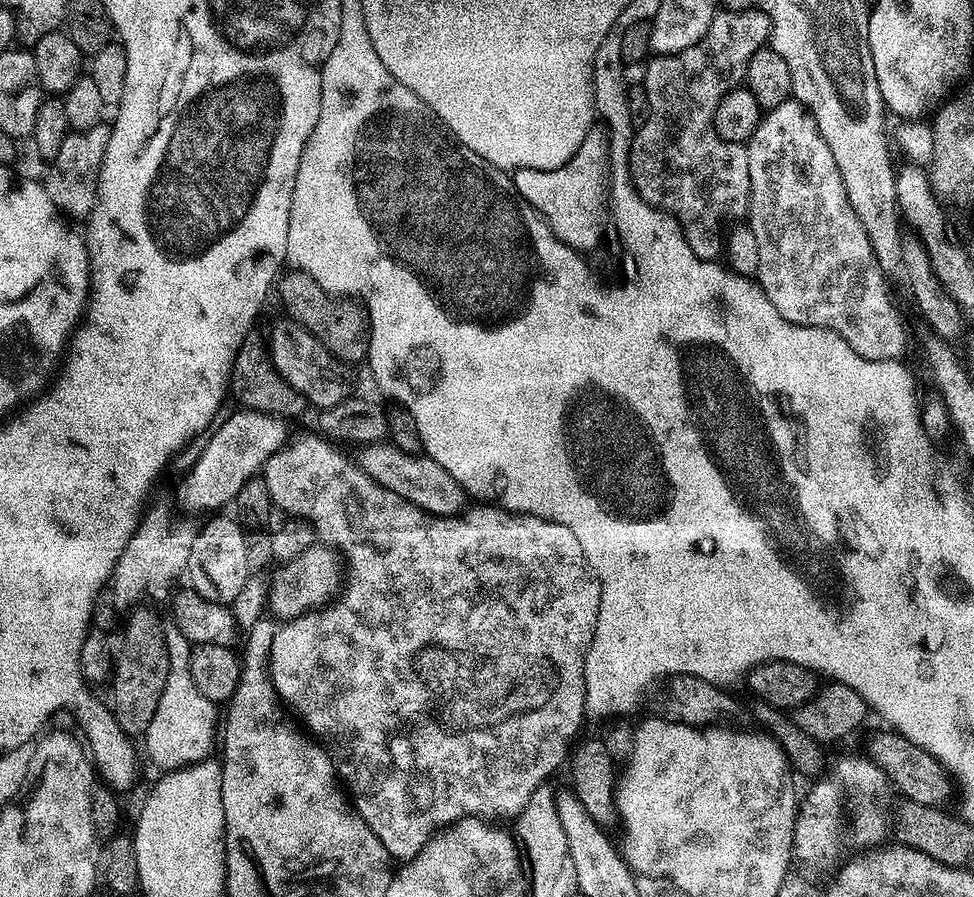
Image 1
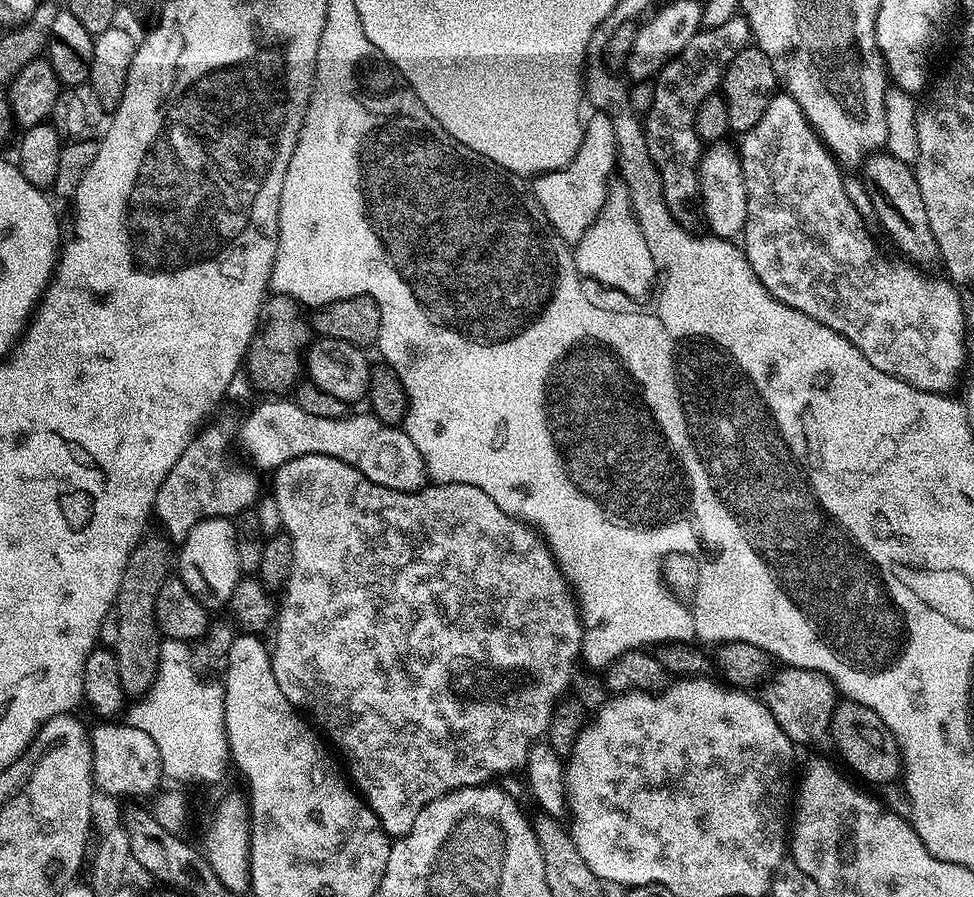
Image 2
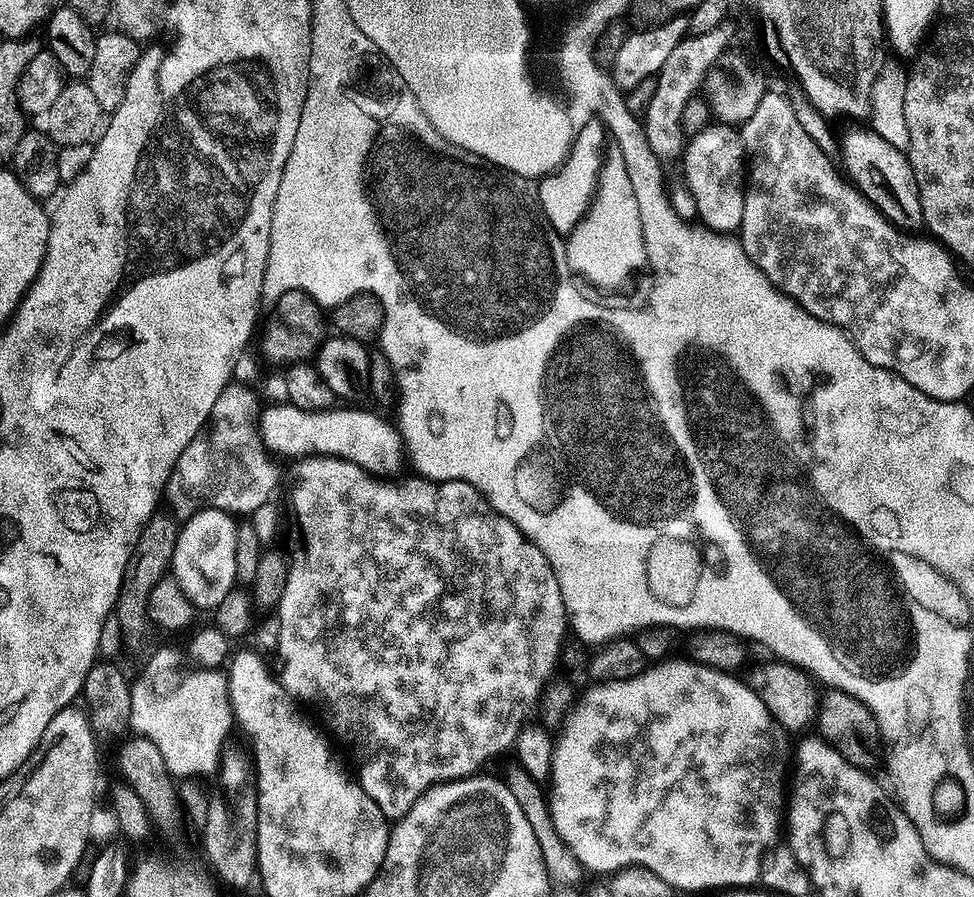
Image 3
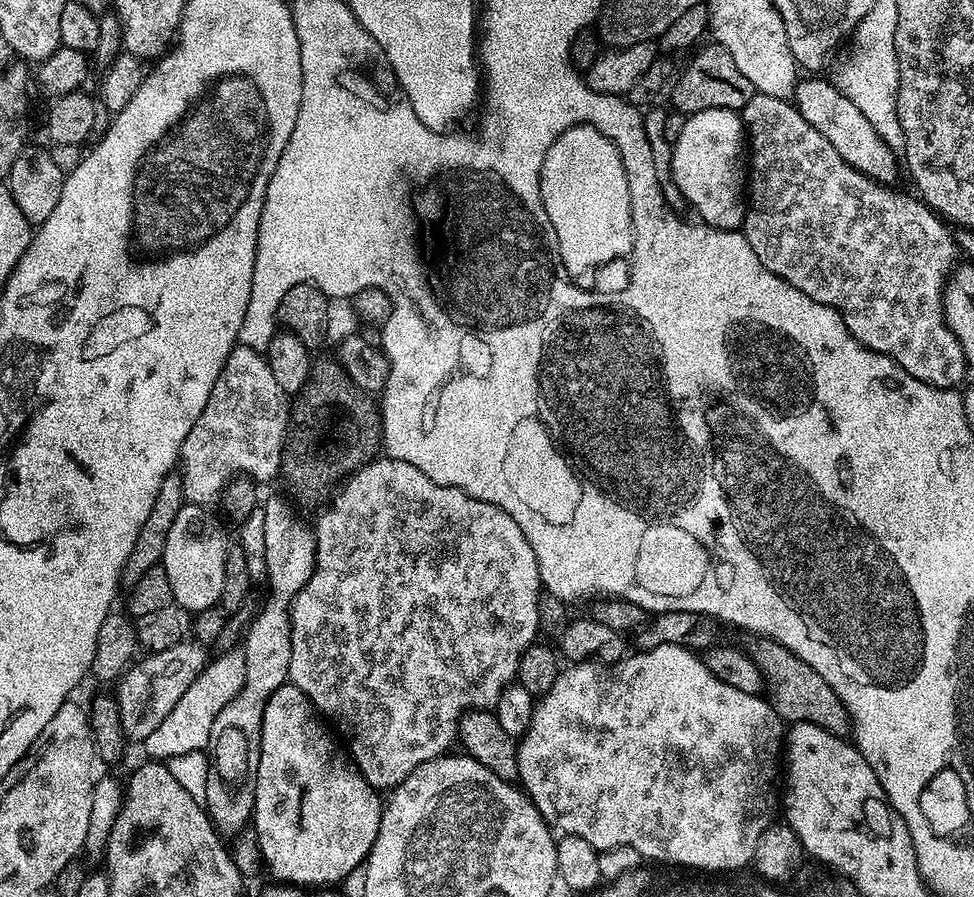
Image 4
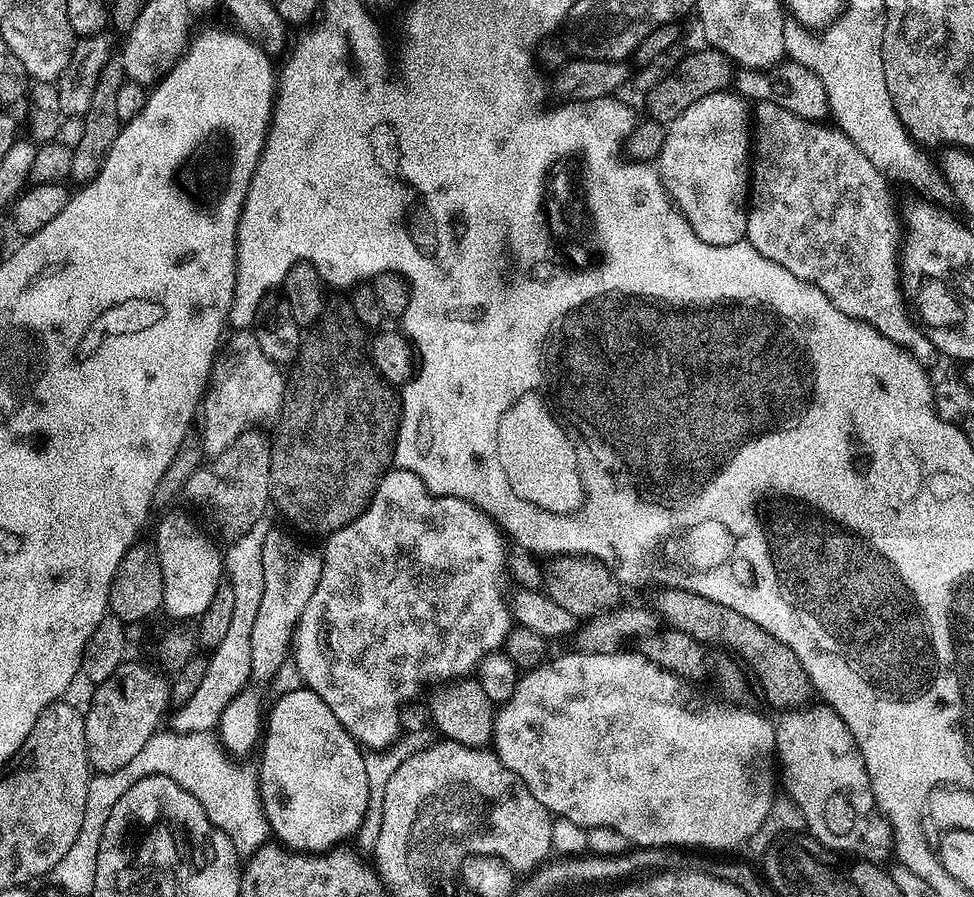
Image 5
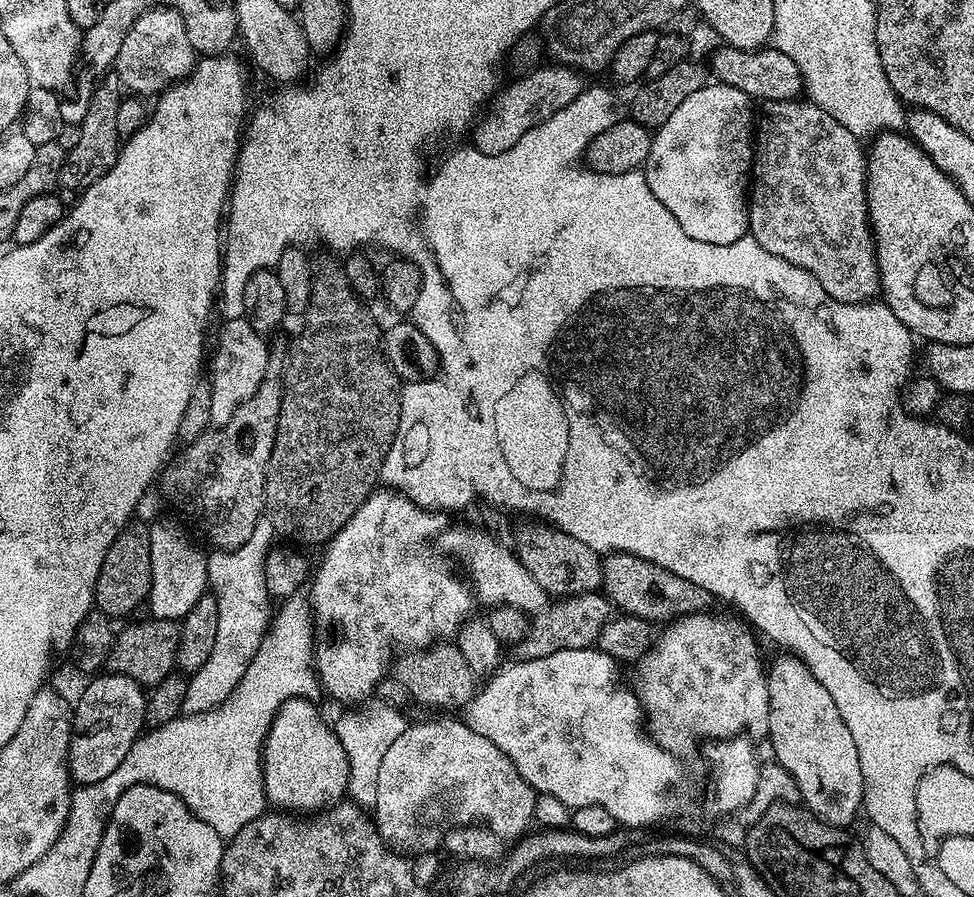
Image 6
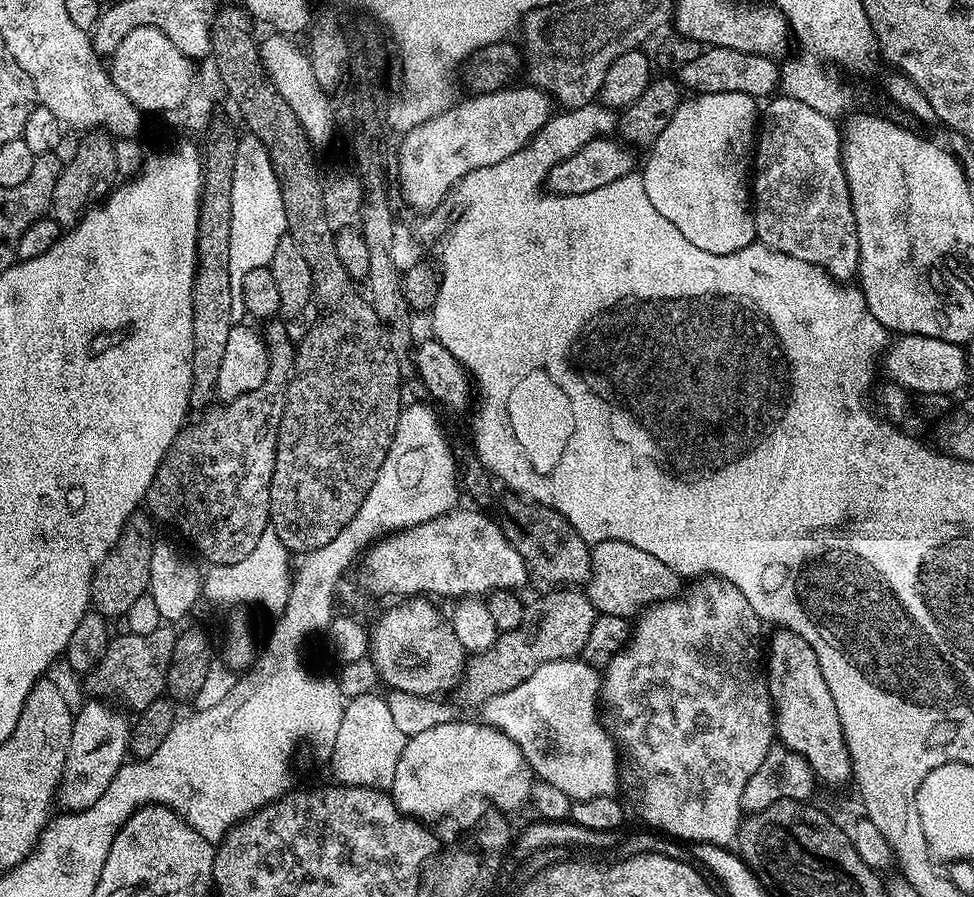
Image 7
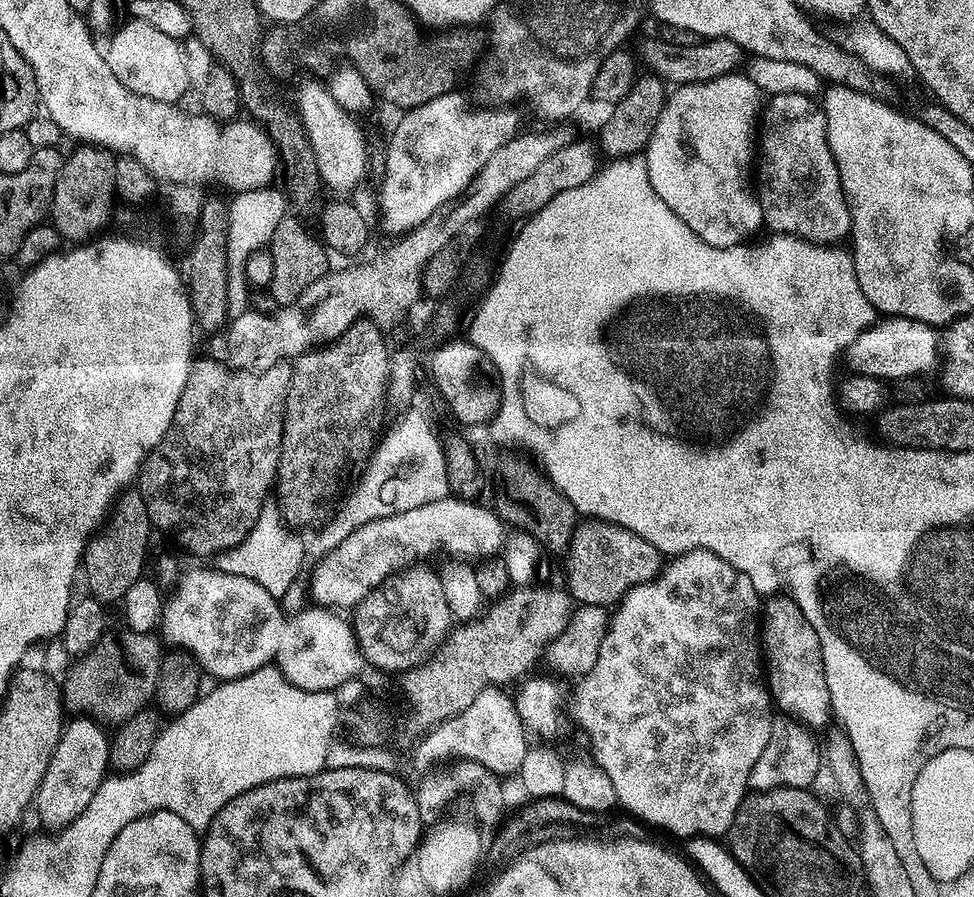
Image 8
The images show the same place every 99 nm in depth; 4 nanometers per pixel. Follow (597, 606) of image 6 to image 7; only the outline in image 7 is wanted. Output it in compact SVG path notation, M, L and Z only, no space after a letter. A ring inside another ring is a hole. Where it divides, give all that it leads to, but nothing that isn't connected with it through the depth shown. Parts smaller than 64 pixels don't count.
M548 590L545 596L538 597L532 605L529 603L525 607L519 626L501 631L485 652L467 657L459 684L476 706L518 686L518 682L530 678L538 666L551 660L575 657L583 649L598 613L587 595L578 591L580 590Z

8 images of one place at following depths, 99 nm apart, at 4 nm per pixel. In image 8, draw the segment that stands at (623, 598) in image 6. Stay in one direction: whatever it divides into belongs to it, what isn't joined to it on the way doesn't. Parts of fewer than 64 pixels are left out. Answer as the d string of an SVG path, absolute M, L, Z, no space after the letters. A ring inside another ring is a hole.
M591 518L581 519L577 523L563 560L568 595L577 605L589 604L602 609L619 604L631 588L653 580L662 567L662 553L650 546L646 538L619 524Z

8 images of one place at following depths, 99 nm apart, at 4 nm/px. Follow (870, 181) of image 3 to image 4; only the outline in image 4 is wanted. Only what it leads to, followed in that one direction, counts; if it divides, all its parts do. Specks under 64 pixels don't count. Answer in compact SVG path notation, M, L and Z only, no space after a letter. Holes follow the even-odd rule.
M814 74L804 79L797 83L794 95L795 106L802 118L806 118L806 122L810 122L810 126L814 126L814 130L818 130L818 134L822 134L822 138L826 138L826 142L830 142L830 146L834 146L834 150L838 150L838 154L850 162L850 166L880 184L895 185L900 172L902 176L901 161L897 153L886 146L882 138L878 138L878 132L862 115L862 110L858 110L858 106L854 106L854 102L850 102L850 98L846 98L846 94L829 79L818 80L820 78Z

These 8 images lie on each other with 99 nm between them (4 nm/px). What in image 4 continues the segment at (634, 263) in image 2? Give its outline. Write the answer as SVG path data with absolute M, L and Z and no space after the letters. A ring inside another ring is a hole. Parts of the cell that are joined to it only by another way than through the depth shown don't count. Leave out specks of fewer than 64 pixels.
M573 124L553 140L540 167L540 197L546 206L546 214L550 214L554 247L565 273L588 272L611 260L620 260L627 252L629 255L633 251L634 221L626 170L614 142L610 142L610 138L593 124Z

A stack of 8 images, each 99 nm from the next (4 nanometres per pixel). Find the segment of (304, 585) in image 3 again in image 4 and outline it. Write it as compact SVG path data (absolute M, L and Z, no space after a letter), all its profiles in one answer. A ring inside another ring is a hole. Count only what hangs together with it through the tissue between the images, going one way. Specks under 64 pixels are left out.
M377 458L369 464L363 464L347 477L346 483L331 500L332 505L317 518L316 524L314 522L316 569L292 602L293 653L290 656L288 679L295 688L302 690L302 694L308 696L308 701L321 717L331 721L334 728L336 723L335 731L342 740L344 735L343 743L370 787L391 790L398 787L415 768L422 766L422 762L430 762L451 753L452 743L457 743L460 721L464 719L466 710L495 709L504 689L517 679L520 660L524 652L537 643L539 636L536 635L540 632L542 585L538 558L534 558L534 550L530 542L526 542L526 534L518 530L518 522L514 522L510 514L462 490L442 486L434 482L434 478L426 478L426 474L422 474L418 466L410 466L410 462Z

